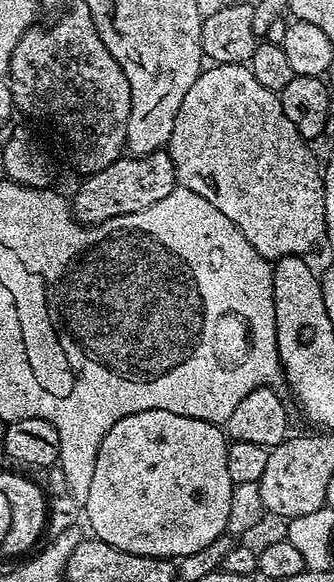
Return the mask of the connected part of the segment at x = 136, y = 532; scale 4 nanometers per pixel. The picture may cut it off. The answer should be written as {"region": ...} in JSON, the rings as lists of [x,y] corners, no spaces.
{"region":[[[143,410],[142,412],[129,412],[127,418],[113,421],[111,430],[105,431],[105,437],[97,445],[97,461],[95,474],[91,478],[91,490],[87,490],[87,498],[83,501],[85,516],[89,519],[89,528],[94,537],[119,550],[127,550],[131,554],[147,554],[173,560],[187,554],[195,554],[205,546],[211,546],[215,538],[226,535],[229,525],[229,515],[232,510],[232,494],[235,485],[231,482],[231,474],[227,466],[227,436],[214,421],[187,418],[171,410]]]}

